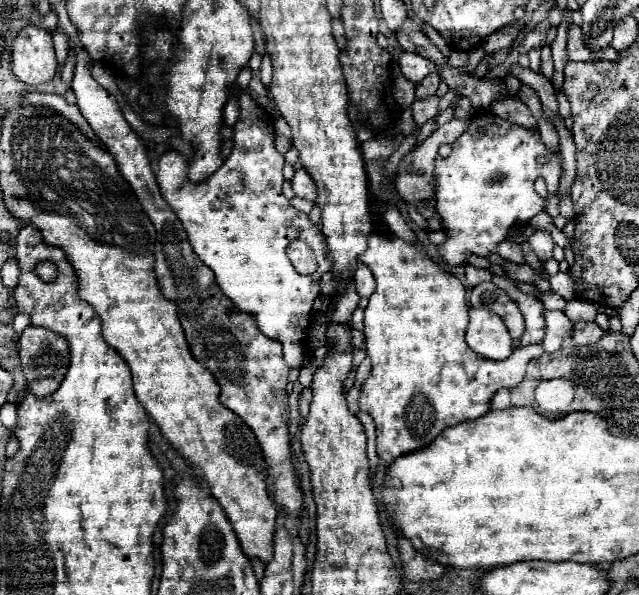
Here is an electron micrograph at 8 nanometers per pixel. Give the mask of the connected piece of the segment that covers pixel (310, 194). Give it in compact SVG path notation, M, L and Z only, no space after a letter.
M304 168L296 170L294 178L292 178L292 188L296 192L296 196L306 198L306 200L316 200L316 184L312 184L312 178L308 176L308 172L304 172Z

